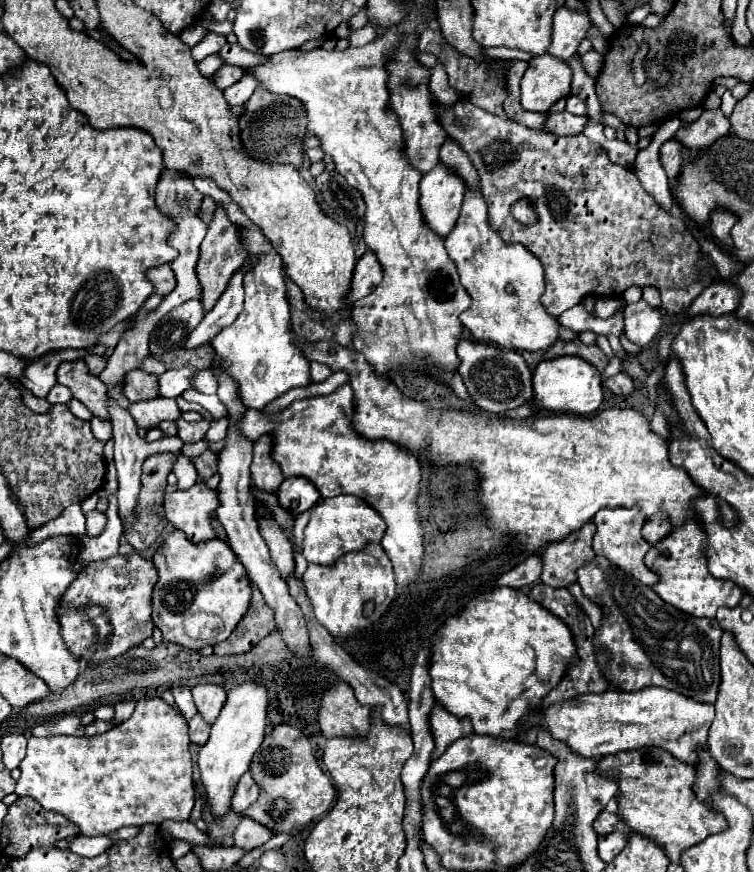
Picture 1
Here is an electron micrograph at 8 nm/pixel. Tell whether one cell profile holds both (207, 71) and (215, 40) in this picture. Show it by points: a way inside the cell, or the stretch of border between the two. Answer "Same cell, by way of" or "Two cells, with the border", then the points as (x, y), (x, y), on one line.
Two cells, with the border (197, 62), (203, 61), (206, 57), (208, 57), (208, 55), (213, 55), (214, 53), (218, 54)

